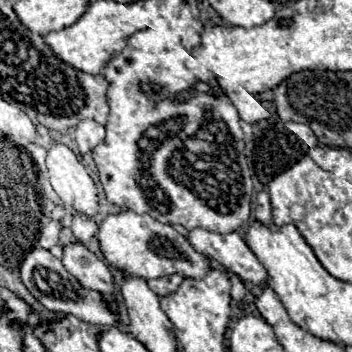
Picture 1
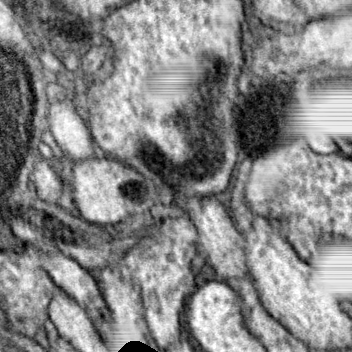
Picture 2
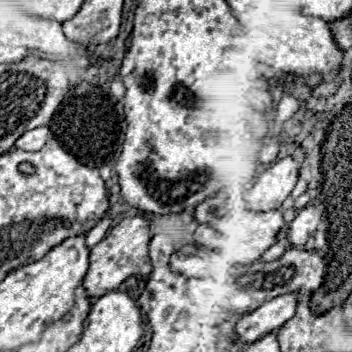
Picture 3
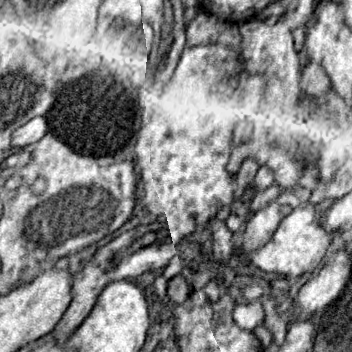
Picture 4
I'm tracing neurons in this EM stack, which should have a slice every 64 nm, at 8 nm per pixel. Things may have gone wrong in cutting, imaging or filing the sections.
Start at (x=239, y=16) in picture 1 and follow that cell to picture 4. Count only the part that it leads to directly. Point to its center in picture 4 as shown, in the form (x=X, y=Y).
(x=119, y=18)

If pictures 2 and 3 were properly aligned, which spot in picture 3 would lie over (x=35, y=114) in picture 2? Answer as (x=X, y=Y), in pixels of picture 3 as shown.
(x=317, y=165)

